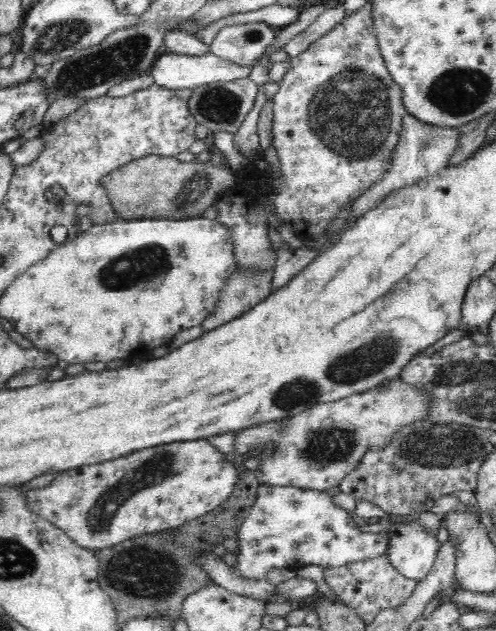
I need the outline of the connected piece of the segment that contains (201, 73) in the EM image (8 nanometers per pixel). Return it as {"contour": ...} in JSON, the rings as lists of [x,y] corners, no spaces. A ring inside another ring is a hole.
{"contour":[[[170,51],[160,54],[158,59],[154,61],[154,67],[151,69],[154,83],[165,87],[169,90],[176,89],[196,89],[202,85],[210,85],[212,83],[226,83],[228,81],[236,81],[238,79],[246,79],[250,77],[250,73],[254,71],[254,67],[262,63],[262,56],[256,58],[248,65],[238,65],[234,62],[222,59],[212,52],[200,57],[190,57],[189,55],[178,55]]]}

